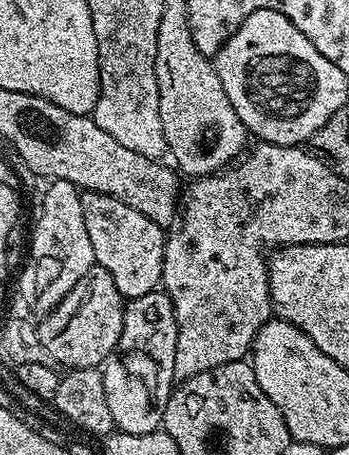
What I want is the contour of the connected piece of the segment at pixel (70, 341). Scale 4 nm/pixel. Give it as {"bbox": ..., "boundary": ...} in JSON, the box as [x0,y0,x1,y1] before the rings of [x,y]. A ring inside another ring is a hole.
{"bbox":[37,263,126,370],"boundary":[[[95,263],[90,267],[81,292],[82,297],[79,300],[69,301],[69,304],[71,303],[70,317],[63,322],[59,332],[54,332],[53,319],[55,317],[50,314],[41,317],[37,325],[40,342],[47,348],[49,359],[66,370],[97,368],[105,364],[124,326],[124,310],[126,309],[124,297],[120,294],[120,290],[116,290],[116,282],[112,282],[112,274],[108,274],[104,266]]]}

